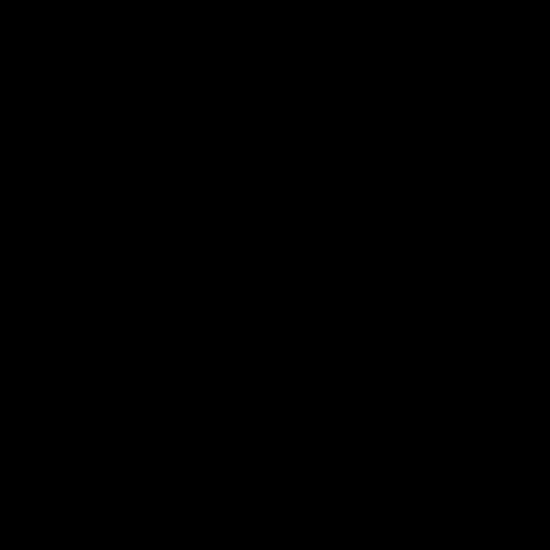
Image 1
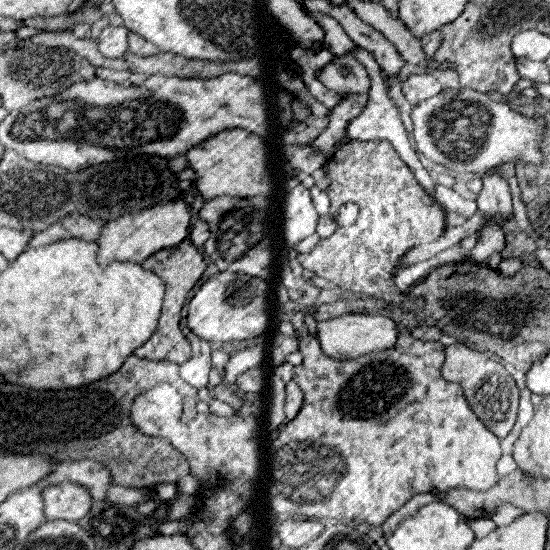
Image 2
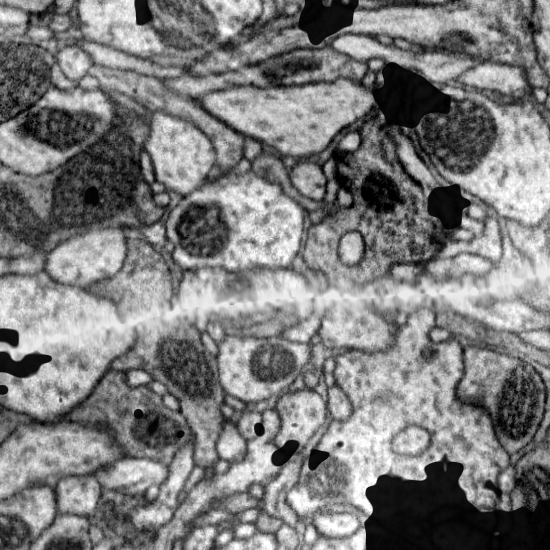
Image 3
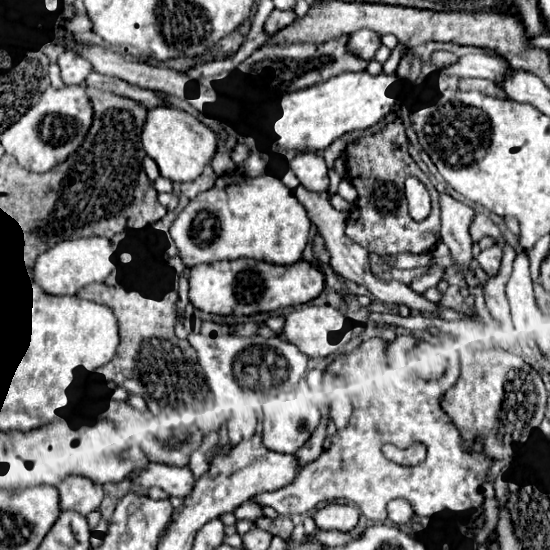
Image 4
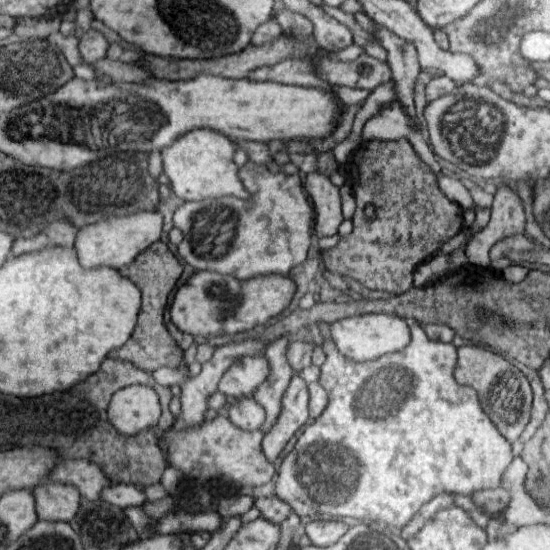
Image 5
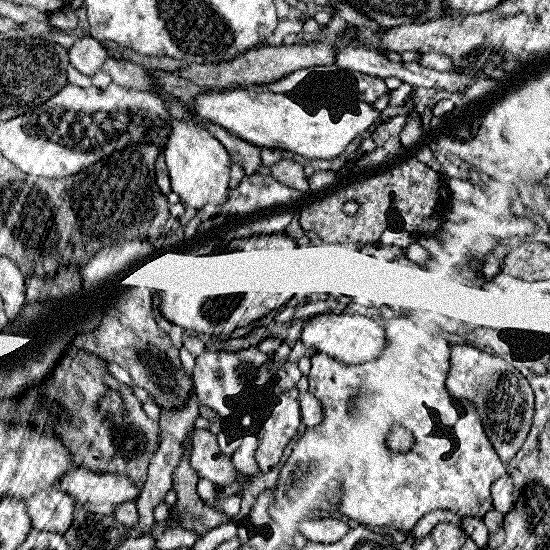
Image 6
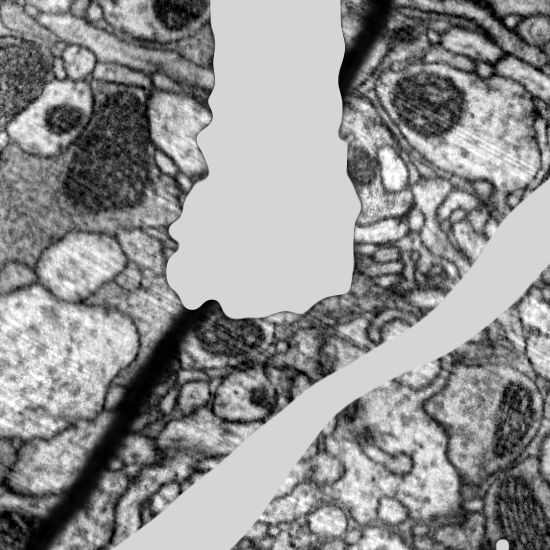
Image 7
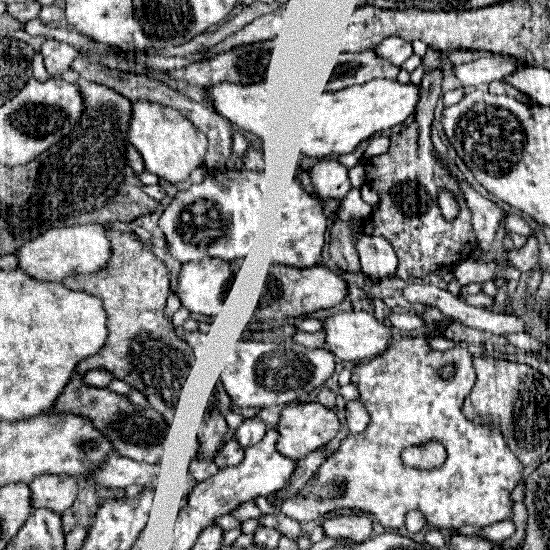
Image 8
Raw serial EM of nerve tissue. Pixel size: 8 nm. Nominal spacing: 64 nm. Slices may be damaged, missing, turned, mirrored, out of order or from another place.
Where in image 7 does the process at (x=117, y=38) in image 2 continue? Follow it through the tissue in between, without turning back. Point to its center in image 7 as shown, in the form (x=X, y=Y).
(x=80, y=63)

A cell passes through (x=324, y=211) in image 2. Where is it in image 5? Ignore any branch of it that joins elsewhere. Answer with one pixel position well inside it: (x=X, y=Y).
(x=349, y=200)

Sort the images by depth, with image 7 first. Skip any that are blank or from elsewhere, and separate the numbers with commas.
7, 4, 8, 3, 6, 5, 2

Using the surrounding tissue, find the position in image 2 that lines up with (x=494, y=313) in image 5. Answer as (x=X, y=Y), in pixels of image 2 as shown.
(x=483, y=314)

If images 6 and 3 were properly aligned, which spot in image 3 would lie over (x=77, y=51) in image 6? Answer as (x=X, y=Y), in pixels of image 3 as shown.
(x=66, y=53)

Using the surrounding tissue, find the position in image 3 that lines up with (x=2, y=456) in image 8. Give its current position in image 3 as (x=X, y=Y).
(x=31, y=459)

